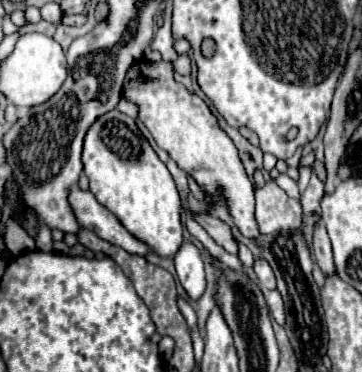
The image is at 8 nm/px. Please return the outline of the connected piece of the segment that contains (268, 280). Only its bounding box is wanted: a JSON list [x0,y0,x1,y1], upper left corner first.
[254,259,276,289]

